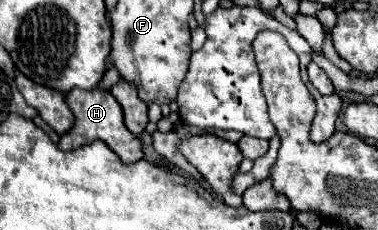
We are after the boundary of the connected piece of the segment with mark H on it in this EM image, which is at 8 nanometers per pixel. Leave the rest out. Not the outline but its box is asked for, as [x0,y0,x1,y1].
[59,89,143,163]

